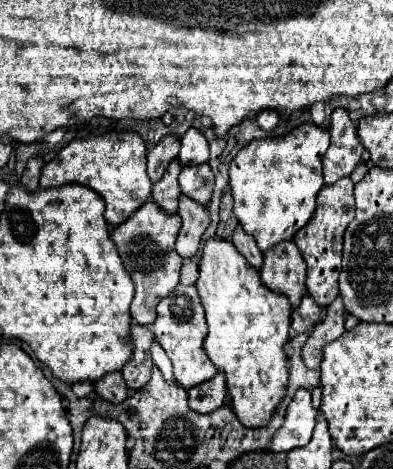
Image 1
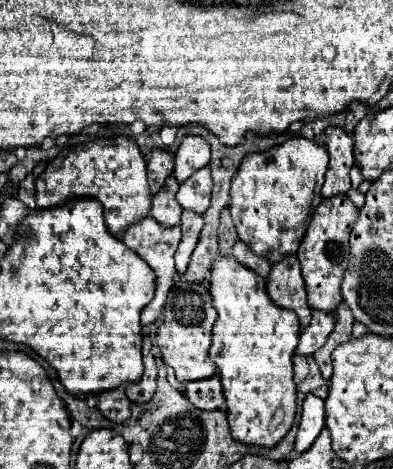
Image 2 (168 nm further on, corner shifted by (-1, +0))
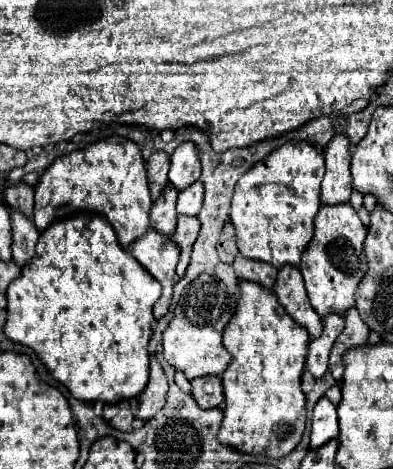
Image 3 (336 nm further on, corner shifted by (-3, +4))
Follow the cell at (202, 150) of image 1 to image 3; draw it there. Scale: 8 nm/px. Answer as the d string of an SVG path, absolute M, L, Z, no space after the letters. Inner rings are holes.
M182 142L170 158L170 184L176 190L184 190L200 178L198 148L192 142Z

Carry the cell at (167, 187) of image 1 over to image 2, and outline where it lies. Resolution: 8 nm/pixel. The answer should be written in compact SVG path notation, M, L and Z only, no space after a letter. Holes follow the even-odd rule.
M170 174L166 178L166 184L160 188L160 192L156 192L152 196L152 210L150 216L154 220L158 220L164 226L176 226L180 224L180 214L182 208L176 200L176 192L178 192L178 180L174 174Z

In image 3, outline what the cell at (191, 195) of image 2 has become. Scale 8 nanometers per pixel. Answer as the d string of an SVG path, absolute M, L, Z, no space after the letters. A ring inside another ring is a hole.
M194 182L192 186L184 188L178 194L176 212L184 214L184 216L198 216L200 208L202 208L202 200L204 200L204 184L202 182Z

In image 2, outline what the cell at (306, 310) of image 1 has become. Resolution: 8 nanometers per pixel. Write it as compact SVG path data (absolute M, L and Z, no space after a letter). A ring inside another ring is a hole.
M314 310L312 322L306 328L302 328L302 332L300 332L300 342L298 342L296 354L302 354L302 356L314 354L326 342L326 336L332 332L332 328L334 328L334 316L328 312Z

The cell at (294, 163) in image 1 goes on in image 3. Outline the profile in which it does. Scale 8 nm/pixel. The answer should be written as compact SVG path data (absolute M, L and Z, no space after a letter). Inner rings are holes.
M288 142L280 148L276 148L266 160L260 160L252 170L248 170L236 184L236 190L234 190L234 196L232 196L232 208L230 208L230 222L234 224L236 228L236 246L240 250L240 254L248 260L260 260L260 262L268 262L272 264L274 268L282 268L284 264L288 266L300 266L300 256L304 252L304 248L308 246L308 242L312 240L314 236L314 216L316 212L320 210L320 184L322 184L322 178L324 178L324 156L308 142Z

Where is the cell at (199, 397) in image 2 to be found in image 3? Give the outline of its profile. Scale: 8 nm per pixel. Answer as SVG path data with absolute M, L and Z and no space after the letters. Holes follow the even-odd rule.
M198 376L192 380L192 396L200 408L222 408L224 392L218 376Z

